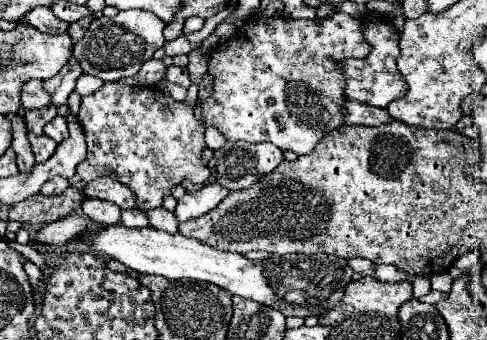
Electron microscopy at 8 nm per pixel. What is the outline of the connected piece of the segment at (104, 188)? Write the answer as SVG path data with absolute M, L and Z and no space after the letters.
M108 176L96 178L84 186L84 196L86 198L98 198L98 200L108 200L120 206L122 210L126 208L136 208L136 202L132 198L132 192L128 186L120 184L118 180L112 180Z

